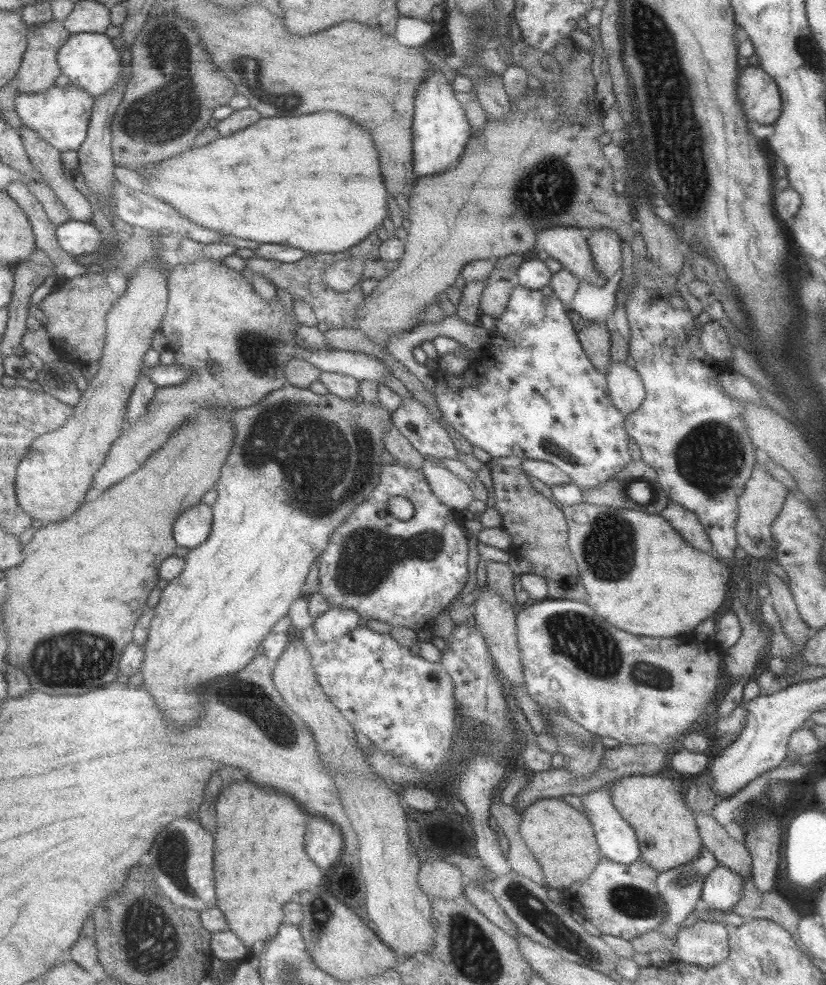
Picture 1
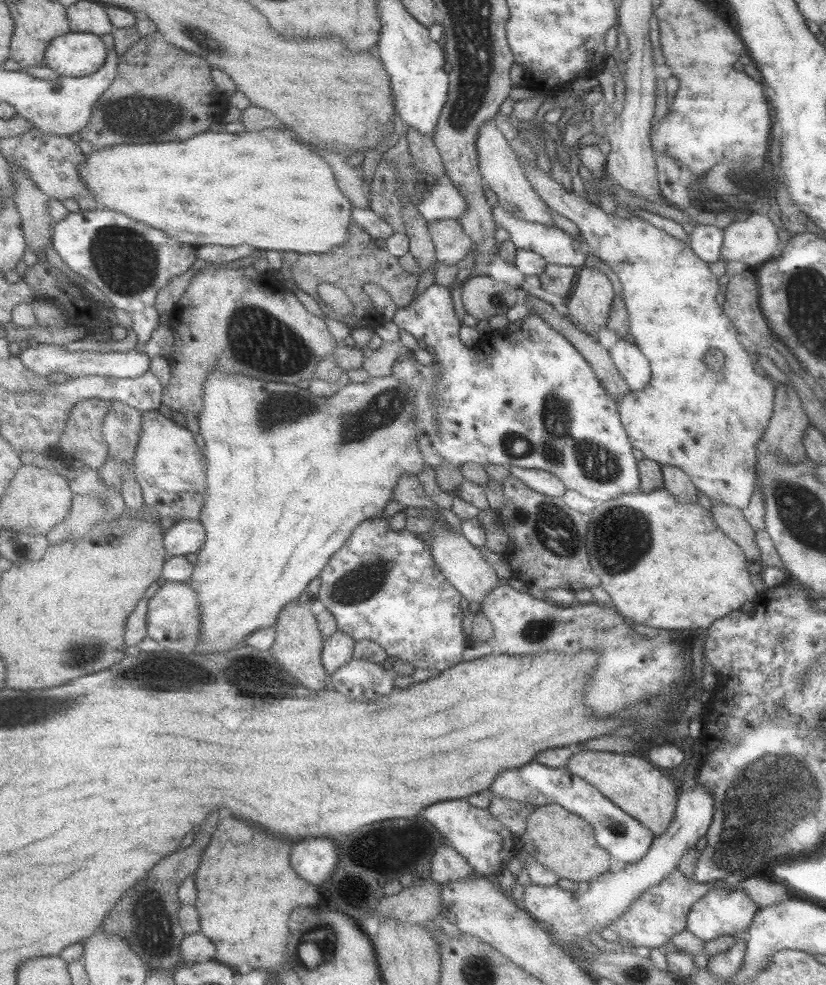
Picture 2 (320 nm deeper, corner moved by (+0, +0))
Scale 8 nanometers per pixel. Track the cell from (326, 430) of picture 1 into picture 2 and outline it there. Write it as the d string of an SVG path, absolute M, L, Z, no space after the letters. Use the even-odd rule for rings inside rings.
M221 370L209 374L204 385L204 409L199 414L199 432L204 439L208 455L209 491L206 494L206 506L200 521L206 526L208 537L206 545L197 553L196 569L187 583L196 588L202 604L202 643L196 652L209 654L209 650L211 652L233 650L235 644L246 640L256 630L275 626L283 607L297 600L311 580L321 576L323 569L330 563L334 554L346 545L354 530L363 522L379 517L383 508L387 508L402 477L419 474L421 470L431 466L426 463L426 456L421 452L417 442L418 394L391 375L385 378L370 377L367 382L361 384L349 383L330 397L315 396L309 388L299 388L296 384L288 382L251 378L245 374L225 374Z

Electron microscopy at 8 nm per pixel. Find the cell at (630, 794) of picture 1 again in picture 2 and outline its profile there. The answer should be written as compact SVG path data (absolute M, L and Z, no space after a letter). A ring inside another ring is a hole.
M594 750L573 751L566 762L571 774L591 784L607 800L620 810L635 818L641 826L645 826L654 836L667 830L674 818L679 788L668 780L666 772L630 754L615 752L599 752Z

